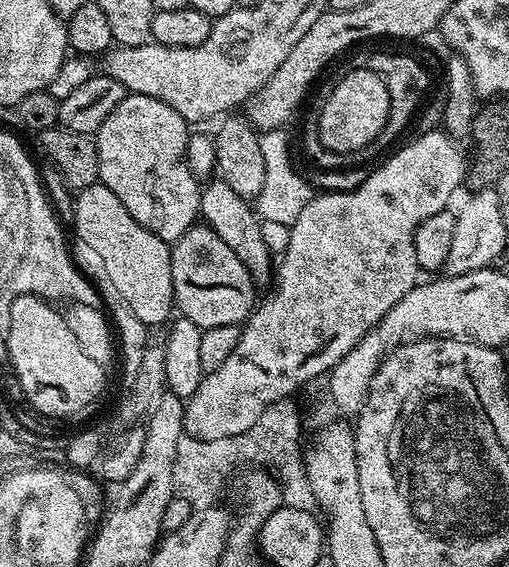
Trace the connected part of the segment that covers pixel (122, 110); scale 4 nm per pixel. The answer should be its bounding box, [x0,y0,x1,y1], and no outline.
[96,93,202,243]

